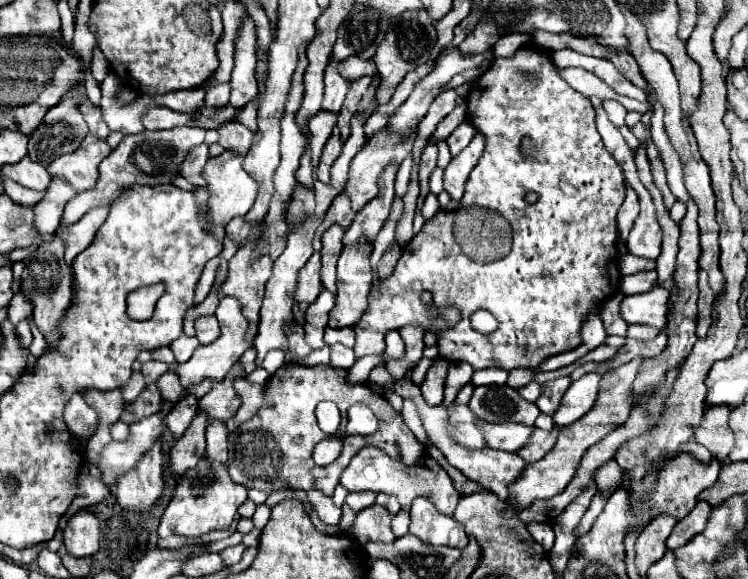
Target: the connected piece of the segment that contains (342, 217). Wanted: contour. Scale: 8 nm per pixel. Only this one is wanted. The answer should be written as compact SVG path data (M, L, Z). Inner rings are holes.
M341 191L341 195L337 195L337 199L333 199L333 203L331 203L331 207L329 207L323 223L319 225L319 229L317 229L315 237L313 237L313 249L315 249L315 251L321 251L321 235L323 235L333 223L339 223L341 227L347 229L349 223L353 221L353 217L355 217L355 211L351 209L351 199L349 199L349 195L347 195L345 191Z

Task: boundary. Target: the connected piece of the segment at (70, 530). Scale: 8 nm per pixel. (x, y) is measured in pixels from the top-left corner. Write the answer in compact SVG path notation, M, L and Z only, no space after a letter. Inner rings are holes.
M79 511L73 515L63 531L63 543L69 555L89 557L99 551L99 521L89 511Z

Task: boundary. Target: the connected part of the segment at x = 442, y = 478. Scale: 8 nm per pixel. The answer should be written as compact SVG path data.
M363 447L351 459L351 463L345 467L345 471L341 475L341 485L347 491L375 491L375 493L385 491L385 493L391 493L399 499L399 503L405 511L409 511L411 501L419 495L429 497L435 503L435 507L447 515L453 515L457 501L459 501L459 493L453 489L449 475L435 463L435 459L427 457L427 469L423 469L421 461L415 463L413 467L405 467L405 463L395 463L395 459L389 459L389 455L385 455L385 451L381 451L377 447Z

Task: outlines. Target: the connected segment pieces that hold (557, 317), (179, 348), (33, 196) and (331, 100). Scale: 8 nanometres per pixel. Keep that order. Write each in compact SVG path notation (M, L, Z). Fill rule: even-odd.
M525 45L515 57L493 61L485 73L473 79L467 95L467 111L475 129L485 137L485 153L467 179L455 217L453 211L439 211L425 221L423 229L405 245L393 273L373 283L369 307L361 321L353 325L357 335L353 349L357 357L381 355L385 351L383 337L389 331L415 323L437 335L439 357L447 361L465 361L473 369L537 369L547 357L575 349L581 343L579 327L583 317L617 291L622 275L611 257L617 255L617 211L625 199L625 175L621 175L621 167L601 143L589 99L561 79L559 67L547 53ZM525 69L537 75L535 83L525 81ZM523 137L531 137L535 143L535 155L529 159L523 159L519 151ZM529 191L539 195L539 201L533 205L525 201L525 193ZM481 209L493 209L503 217L481 215ZM423 291L433 295L437 309L437 317L433 319L421 301ZM445 307L459 309L461 319L455 327L445 327ZM479 309L497 317L499 327L495 333L483 335L471 327L469 317Z
M181 335L181 337L179 337L179 339L175 339L169 347L171 347L171 351L175 353L177 363L183 363L183 361L187 361L187 359L193 355L193 351L199 347L199 341L197 341L195 337Z
M1 177L1 181L3 181L3 187L5 187L5 193L7 193L7 195L13 199L13 203L17 203L17 205L35 207L35 203L43 199L43 193L39 193L39 191L29 191L29 189L21 187L19 183L13 183L11 179L5 179L5 177Z
M331 59L327 69L325 69L325 99L323 99L323 105L321 109L323 111L339 111L341 109L341 103L345 99L345 93L349 89L349 81L345 81L339 71L339 61Z

